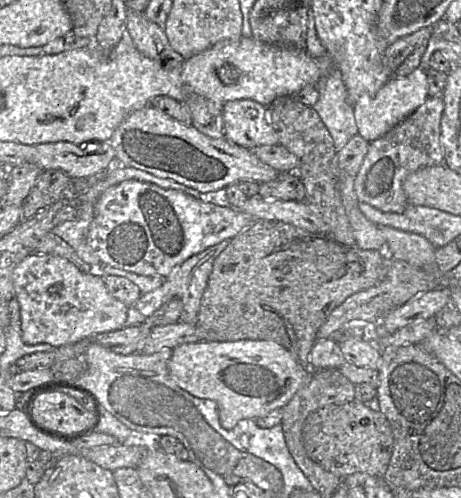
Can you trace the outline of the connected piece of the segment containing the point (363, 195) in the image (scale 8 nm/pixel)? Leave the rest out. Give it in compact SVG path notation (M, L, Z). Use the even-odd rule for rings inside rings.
M429 96L412 114L383 137L370 142L368 152L355 176L354 189L359 202L382 212L401 213L409 202L402 185L405 178L423 167L443 164L441 119L445 109L442 96Z

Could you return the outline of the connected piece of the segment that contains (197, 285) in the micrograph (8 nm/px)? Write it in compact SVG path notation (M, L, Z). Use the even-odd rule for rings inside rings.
M224 240L188 258L165 278L163 284L159 288L147 294L142 294L133 306L142 315L148 317L169 300L179 298L183 303L183 311L179 321L184 323L195 323L200 308L201 298L213 269L213 263L218 255L227 247L229 241L230 240Z

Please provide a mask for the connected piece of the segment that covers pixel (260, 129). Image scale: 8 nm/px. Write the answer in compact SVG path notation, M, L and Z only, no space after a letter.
M251 99L225 103L222 113L224 137L249 150L259 146L278 144L276 132L265 119L266 108Z

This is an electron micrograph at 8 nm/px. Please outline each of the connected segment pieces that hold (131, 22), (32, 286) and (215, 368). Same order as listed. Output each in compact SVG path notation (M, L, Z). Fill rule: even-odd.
M128 8L126 32L140 53L164 69L181 67L186 59L170 46L163 27L149 21L143 13Z
M35 253L26 257L14 269L13 283L15 299L20 307L21 338L28 345L46 343L59 348L124 328L129 307L110 294L103 276L84 273L61 256Z
M269 340L181 344L172 351L168 372L192 396L213 400L226 430L232 430L241 420L257 419L283 408L312 378L311 368L301 366L286 348Z

